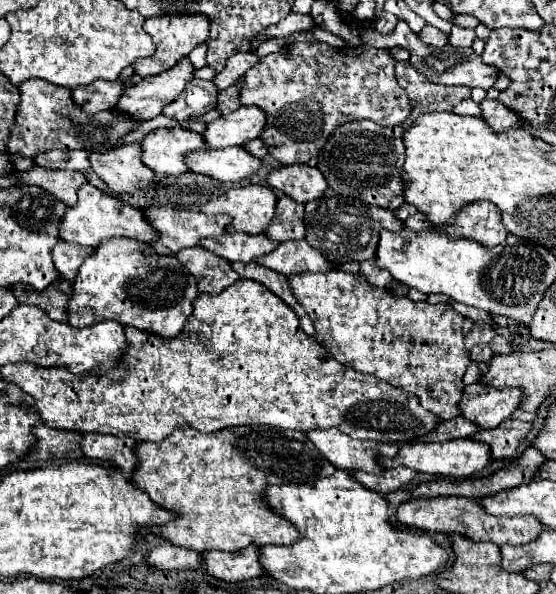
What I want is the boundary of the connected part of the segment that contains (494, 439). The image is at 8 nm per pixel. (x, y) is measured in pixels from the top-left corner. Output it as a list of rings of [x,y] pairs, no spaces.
[[[508,420],[494,430],[480,430],[472,438],[486,442],[492,450],[494,460],[506,460],[506,458],[516,456],[518,446],[524,442],[524,438],[528,436],[530,430],[532,430],[530,422]]]

